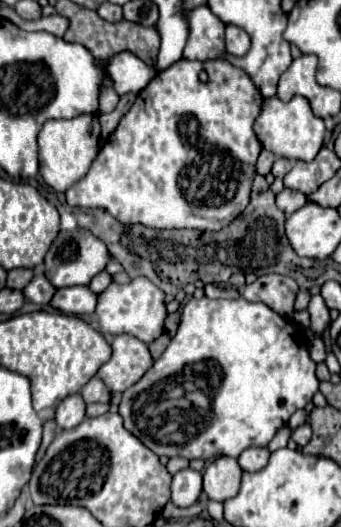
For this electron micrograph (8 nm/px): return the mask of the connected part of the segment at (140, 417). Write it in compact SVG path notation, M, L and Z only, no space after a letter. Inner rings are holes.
M190 299L184 309L182 309L182 321L178 325L178 333L172 337L170 345L166 347L166 351L162 353L162 357L158 361L154 361L154 365L144 373L144 377L134 383L132 387L128 387L122 395L122 403L120 403L120 415L124 419L124 427L138 437L150 451L154 451L160 457L184 457L184 459L216 459L222 455L228 457L240 457L240 453L248 447L266 447L270 443L270 439L276 435L276 431L280 427L284 427L290 419L290 415L302 407L306 407L314 393L318 391L318 379L314 375L316 371L316 363L310 359L308 355L308 339L304 337L304 333L300 333L288 319L284 319L282 315L276 315L268 305L264 303L250 303L246 299Z

